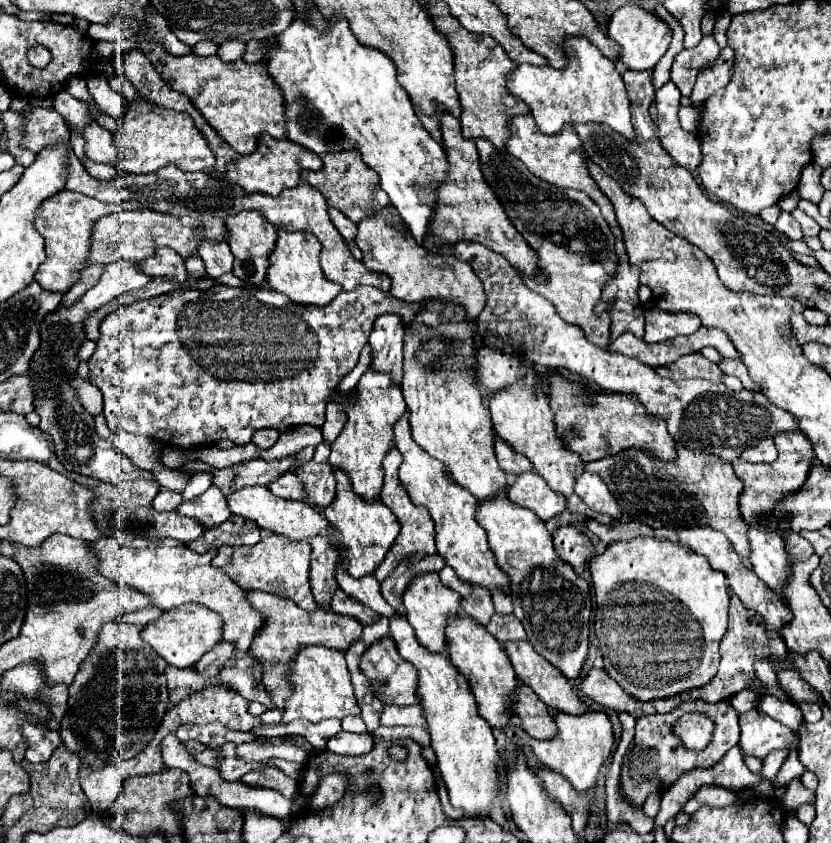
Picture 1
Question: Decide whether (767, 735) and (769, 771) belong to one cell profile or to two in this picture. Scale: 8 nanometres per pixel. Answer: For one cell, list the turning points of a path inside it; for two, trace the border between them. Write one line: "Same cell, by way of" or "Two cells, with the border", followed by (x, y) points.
Two cells, with the border (763, 760), (771, 751), (777, 749), (786, 749)

